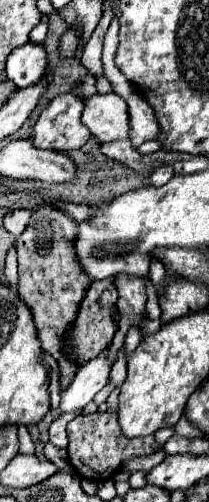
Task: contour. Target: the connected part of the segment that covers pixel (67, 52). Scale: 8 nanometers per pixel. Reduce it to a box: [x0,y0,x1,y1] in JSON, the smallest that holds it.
[61,26,81,56]

